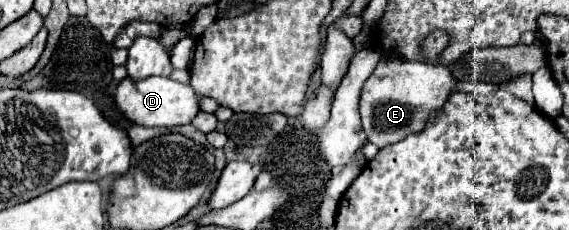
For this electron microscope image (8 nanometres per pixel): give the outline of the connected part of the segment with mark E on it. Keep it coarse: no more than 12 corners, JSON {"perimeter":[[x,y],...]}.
{"perimeter":[[383,56],[361,92],[367,140],[423,132],[457,80]]}

